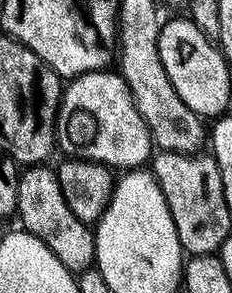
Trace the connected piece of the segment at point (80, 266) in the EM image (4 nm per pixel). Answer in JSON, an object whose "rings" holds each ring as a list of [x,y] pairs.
{"rings":[[[30,165],[18,177],[18,202],[16,212],[22,218],[21,226],[32,232],[71,273],[81,273],[95,266],[94,232],[91,224],[80,221],[72,209],[68,209],[68,201],[64,201],[64,193],[60,189],[58,172],[50,165]]]}

